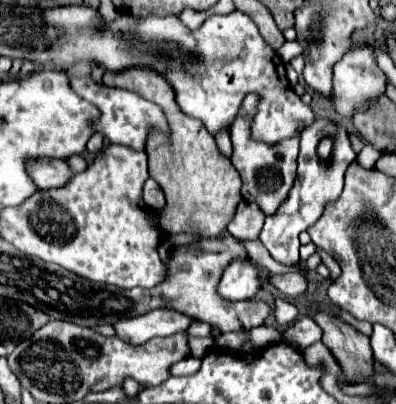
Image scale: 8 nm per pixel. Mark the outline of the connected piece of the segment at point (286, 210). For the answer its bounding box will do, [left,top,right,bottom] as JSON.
[260,119,356,265]

